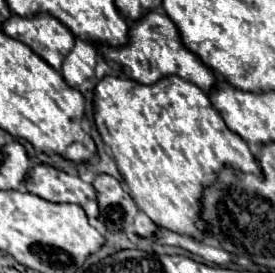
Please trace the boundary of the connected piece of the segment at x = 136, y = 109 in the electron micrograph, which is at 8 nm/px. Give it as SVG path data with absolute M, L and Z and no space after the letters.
M177 75L163 77L153 85L141 85L127 77L103 77L93 91L93 119L103 143L113 151L113 159L123 177L123 185L133 197L135 205L157 225L175 233L191 235L197 239L207 237L199 213L199 199L203 187L215 179L217 171L225 163L245 173L259 173L247 143L227 129L221 115L213 109L207 93Z

